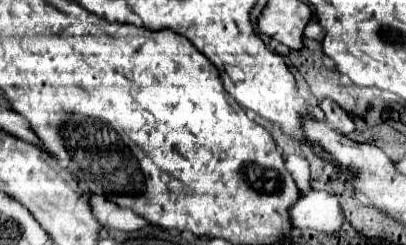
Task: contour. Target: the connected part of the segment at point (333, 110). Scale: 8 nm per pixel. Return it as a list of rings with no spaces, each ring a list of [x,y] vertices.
[[[325,98],[323,102],[321,102],[321,110],[325,112],[325,118],[333,124],[333,126],[337,126],[341,132],[345,132],[345,134],[349,134],[353,128],[355,128],[355,122],[353,122],[353,118],[335,102],[335,100],[331,100],[331,98]]]

